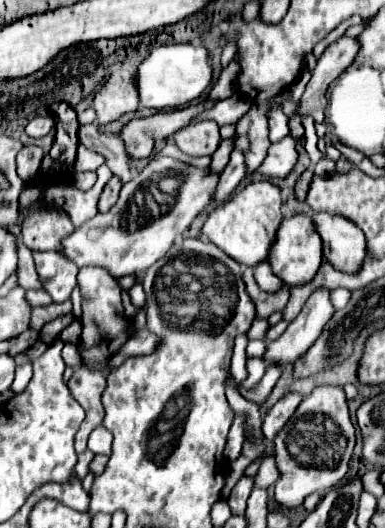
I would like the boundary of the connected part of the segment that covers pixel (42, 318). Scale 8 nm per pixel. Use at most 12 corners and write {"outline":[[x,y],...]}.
{"outline":[[70,299],[32,309],[32,327],[40,331],[46,323],[72,311]]}

